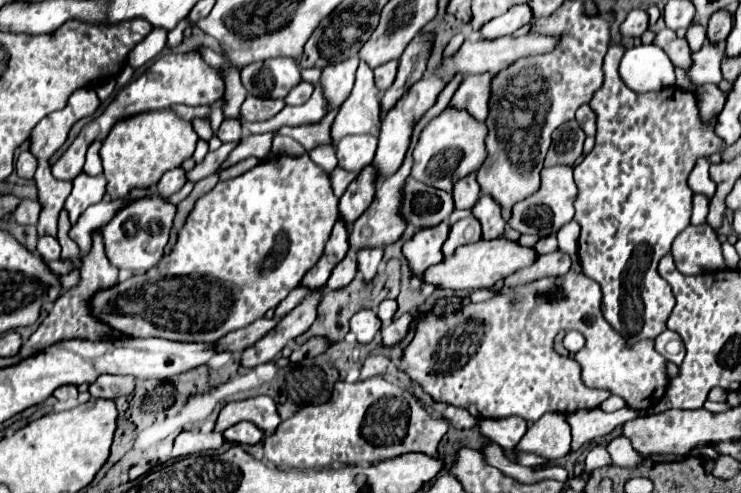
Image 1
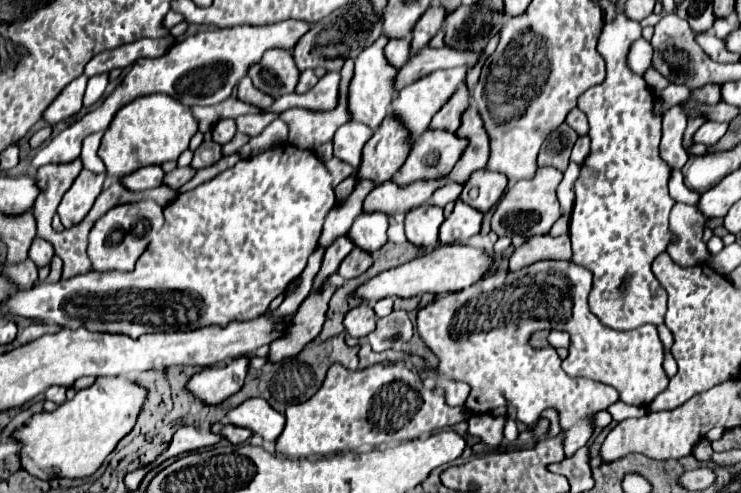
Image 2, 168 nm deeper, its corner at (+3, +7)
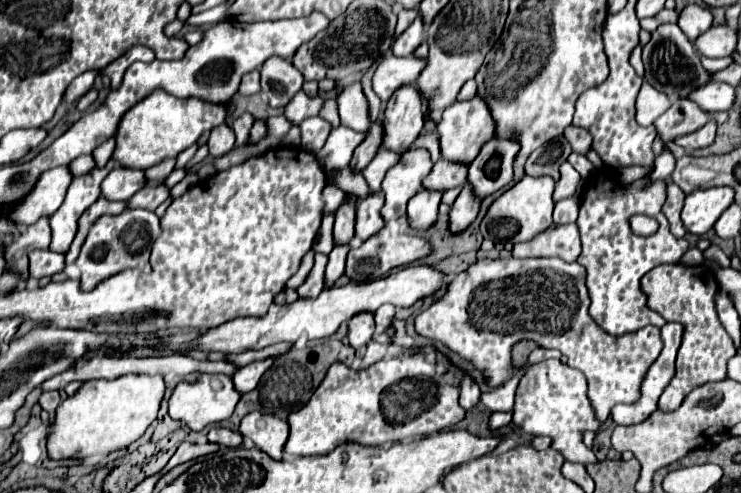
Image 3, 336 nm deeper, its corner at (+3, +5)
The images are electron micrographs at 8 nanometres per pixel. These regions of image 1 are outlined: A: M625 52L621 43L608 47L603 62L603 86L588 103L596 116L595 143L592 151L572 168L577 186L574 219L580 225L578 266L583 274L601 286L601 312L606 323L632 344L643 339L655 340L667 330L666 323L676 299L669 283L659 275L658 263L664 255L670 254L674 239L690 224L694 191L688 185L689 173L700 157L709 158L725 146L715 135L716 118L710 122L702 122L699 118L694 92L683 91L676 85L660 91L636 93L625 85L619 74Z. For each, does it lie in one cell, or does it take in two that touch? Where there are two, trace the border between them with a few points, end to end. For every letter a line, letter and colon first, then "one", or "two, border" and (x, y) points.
A: one

